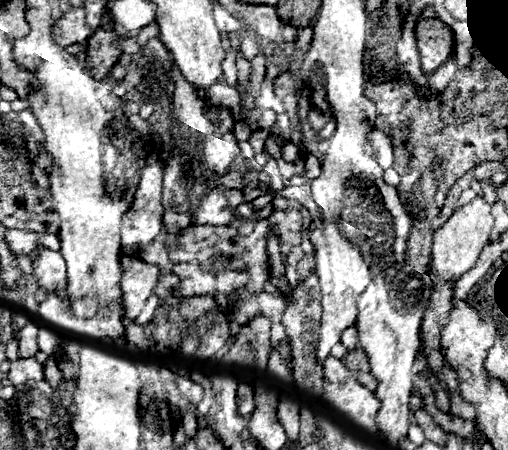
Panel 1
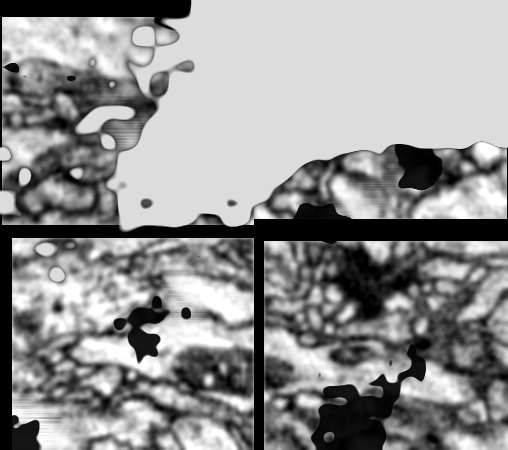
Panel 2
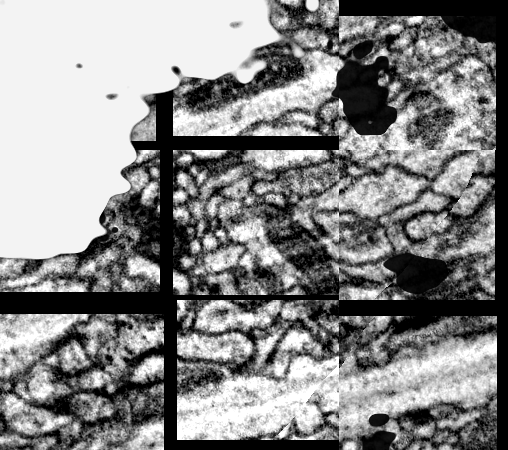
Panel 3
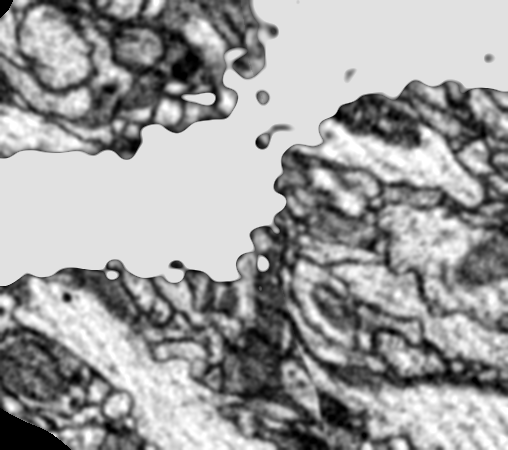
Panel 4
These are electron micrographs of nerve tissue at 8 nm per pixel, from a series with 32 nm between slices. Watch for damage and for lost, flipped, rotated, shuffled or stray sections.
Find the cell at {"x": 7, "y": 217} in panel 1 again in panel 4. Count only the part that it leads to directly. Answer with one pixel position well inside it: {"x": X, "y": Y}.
{"x": 43, "y": 374}

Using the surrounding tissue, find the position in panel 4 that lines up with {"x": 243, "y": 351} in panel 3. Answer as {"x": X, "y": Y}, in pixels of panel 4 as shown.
{"x": 159, "y": 320}

